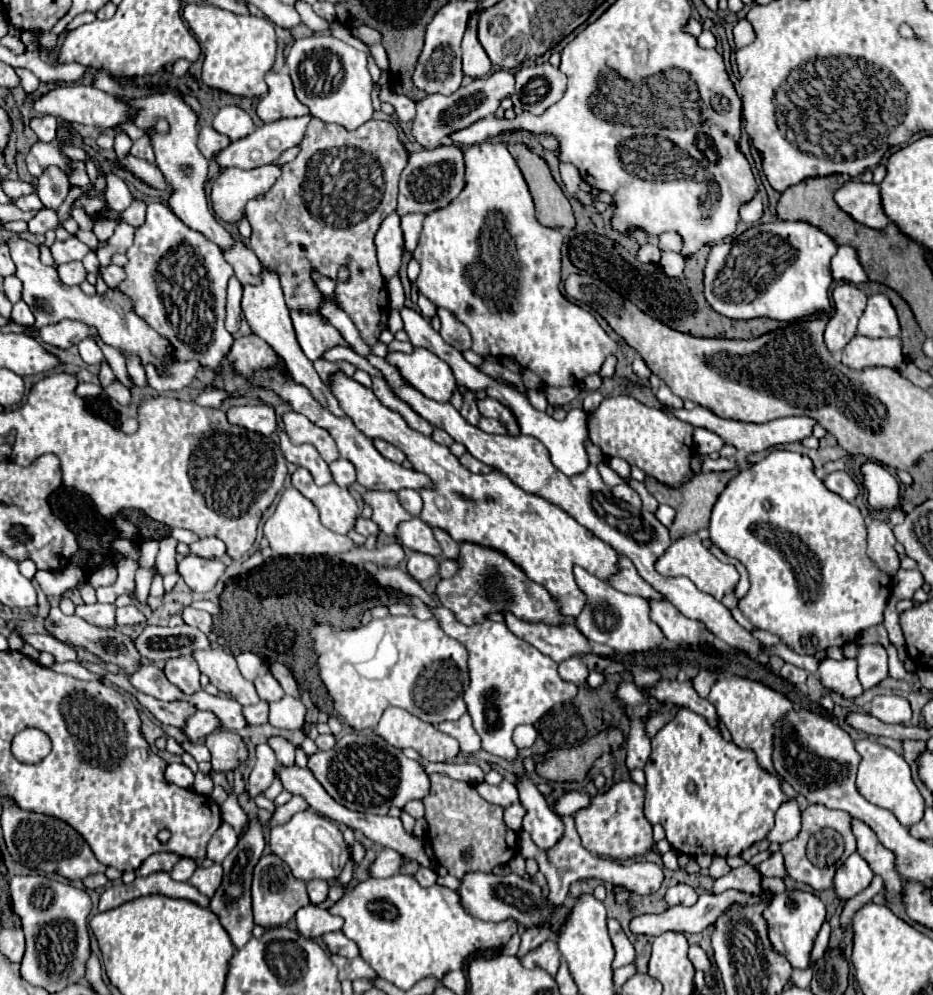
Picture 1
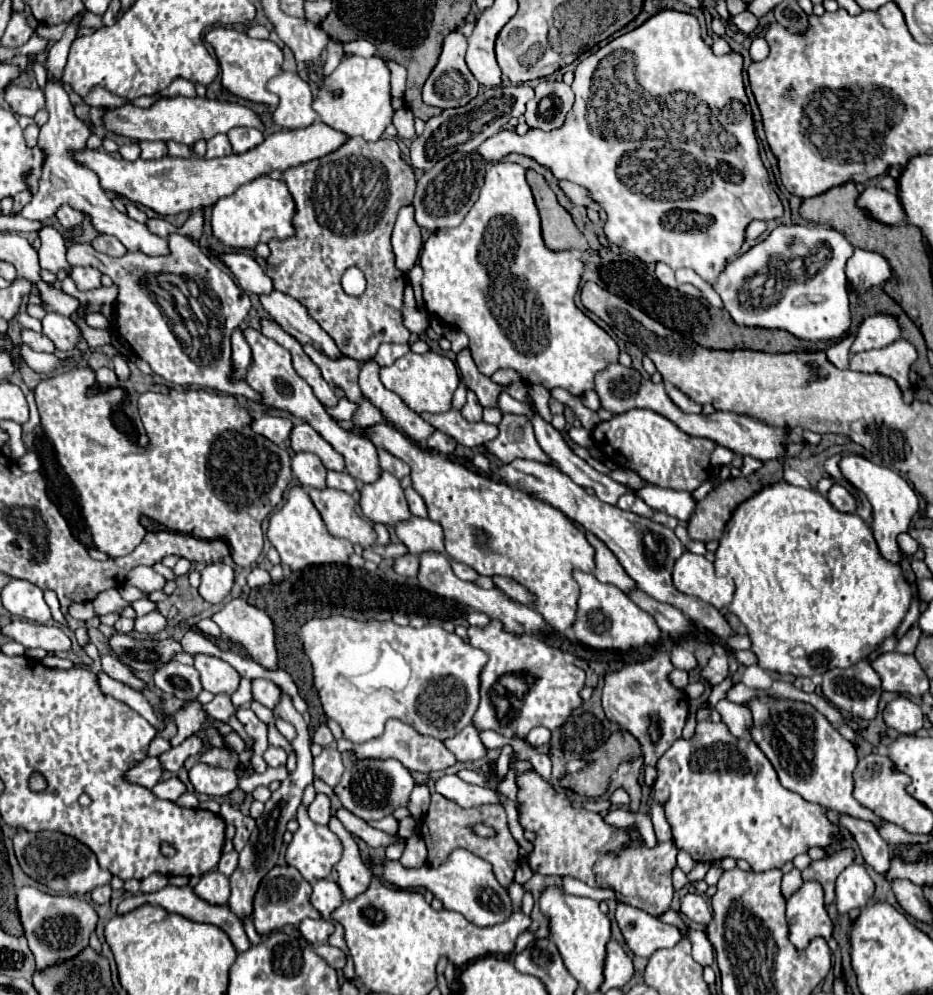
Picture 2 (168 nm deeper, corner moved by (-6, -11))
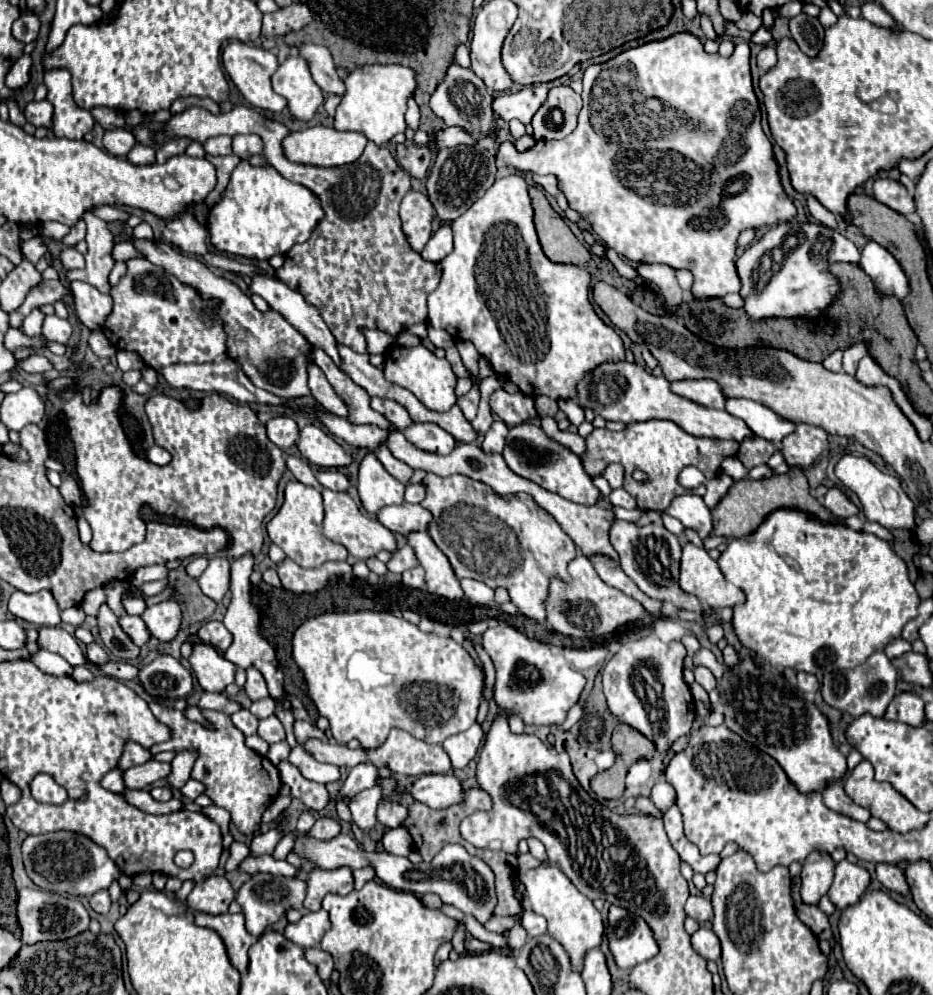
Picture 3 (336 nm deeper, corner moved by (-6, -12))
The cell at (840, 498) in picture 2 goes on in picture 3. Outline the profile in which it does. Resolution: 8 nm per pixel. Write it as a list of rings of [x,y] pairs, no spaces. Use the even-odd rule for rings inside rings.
[[[831,488],[827,494],[825,494],[825,500],[823,500],[823,506],[829,508],[835,516],[839,518],[849,518],[849,516],[855,516],[859,510],[857,506],[839,490],[839,488]]]

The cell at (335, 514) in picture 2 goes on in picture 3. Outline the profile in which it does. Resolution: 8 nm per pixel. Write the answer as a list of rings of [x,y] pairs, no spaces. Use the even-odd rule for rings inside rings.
[[[321,490],[321,494],[323,494],[323,506],[325,506],[325,518],[323,518],[323,536],[325,538],[329,538],[335,544],[345,546],[347,552],[353,554],[357,560],[367,560],[381,550],[389,550],[389,552],[397,550],[395,534],[391,530],[387,530],[377,518],[363,516],[359,506],[353,502],[353,498],[347,492]]]

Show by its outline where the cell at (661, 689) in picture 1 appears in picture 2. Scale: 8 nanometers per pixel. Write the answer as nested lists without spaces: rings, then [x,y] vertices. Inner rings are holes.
[[[721,649],[717,651],[709,663],[701,669],[701,681],[709,681],[711,687],[719,685],[727,677],[727,653]]]

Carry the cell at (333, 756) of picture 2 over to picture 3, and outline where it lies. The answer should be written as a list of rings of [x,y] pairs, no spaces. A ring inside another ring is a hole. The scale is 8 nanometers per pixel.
[[[299,744],[291,750],[287,762],[291,762],[293,766],[297,766],[301,770],[301,774],[311,780],[311,782],[321,782],[321,784],[329,784],[339,780],[339,768],[331,766],[331,764],[323,764],[323,762],[315,762],[315,758],[311,758]]]

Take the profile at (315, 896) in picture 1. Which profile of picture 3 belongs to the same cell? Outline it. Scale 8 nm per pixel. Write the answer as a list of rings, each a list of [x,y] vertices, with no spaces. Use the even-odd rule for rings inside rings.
[[[347,866],[335,868],[335,870],[321,870],[321,868],[309,868],[307,870],[307,896],[303,906],[307,910],[319,910],[321,900],[325,894],[349,894],[353,890],[353,872]]]

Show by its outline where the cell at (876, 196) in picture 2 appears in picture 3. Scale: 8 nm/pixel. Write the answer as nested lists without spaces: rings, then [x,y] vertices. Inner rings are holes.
[[[879,178],[875,180],[873,184],[873,194],[875,194],[875,200],[879,200],[881,204],[889,206],[891,210],[907,216],[911,212],[915,212],[915,202],[913,202],[913,196],[907,192],[907,188],[897,182],[897,180],[889,180],[889,178]]]

